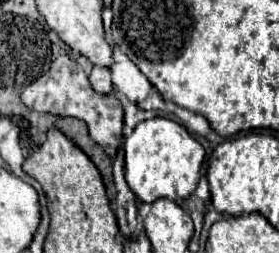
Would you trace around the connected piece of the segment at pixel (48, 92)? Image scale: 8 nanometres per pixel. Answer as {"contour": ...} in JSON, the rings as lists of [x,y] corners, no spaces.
{"contour":[[[67,55],[57,57],[45,75],[37,77],[33,83],[29,83],[23,89],[21,99],[27,107],[31,107],[35,111],[53,113],[53,115],[67,115],[67,117],[77,117],[77,119],[87,121],[91,137],[107,151],[109,157],[115,157],[115,153],[121,145],[123,107],[121,107],[119,99],[115,99],[113,95],[105,95],[105,97],[97,95],[91,89],[87,75],[83,73],[83,69],[79,67],[79,63],[75,59],[69,59]]]}

